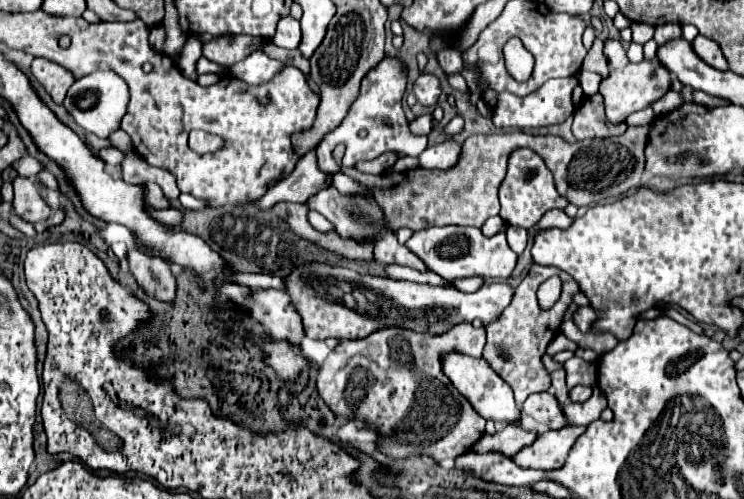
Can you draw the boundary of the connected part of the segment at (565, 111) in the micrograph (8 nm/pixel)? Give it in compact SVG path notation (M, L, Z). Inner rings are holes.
M565 77L565 79L549 79L545 85L541 85L537 91L533 91L527 97L515 97L513 93L495 93L487 91L485 101L493 109L493 123L495 127L545 127L545 125L555 125L563 123L571 113L573 113L573 103L571 103L571 93L577 87L575 77Z

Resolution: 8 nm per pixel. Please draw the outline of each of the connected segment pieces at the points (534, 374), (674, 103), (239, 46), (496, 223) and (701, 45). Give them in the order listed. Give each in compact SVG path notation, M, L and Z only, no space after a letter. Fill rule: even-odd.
M533 263L529 273L525 275L525 279L515 289L511 305L501 313L499 321L493 321L491 325L487 325L487 345L483 351L483 359L491 365L491 369L501 379L505 379L511 385L517 405L521 405L531 393L549 389L551 379L549 379L549 373L545 371L545 367L541 365L541 357L543 357L547 345L551 343L551 339L557 335L561 317L563 317L567 305L571 303L571 297L577 291L579 291L579 287L575 285L573 277L563 273L559 267L543 267L543 265ZM553 275L559 275L563 281L561 297L557 299L557 303L551 309L541 309L539 301L537 301L537 289L543 281L547 281Z
M669 90L660 99L655 101L651 107L656 115L665 115L684 103L681 92Z
M233 35L231 39L219 37L203 45L203 57L207 57L217 65L231 67L235 61L241 61L241 57L245 57L247 53L259 49L259 45L261 45L259 37L247 37L247 35Z
M495 216L489 218L482 227L482 233L487 236L491 237L497 234L500 231L505 231L506 223L502 220L500 216Z
M697 35L691 45L693 45L695 53L699 53L699 57L703 57L703 61L707 61L711 67L715 67L719 71L725 71L727 69L727 59L723 57L721 47L713 39L703 37L703 35Z

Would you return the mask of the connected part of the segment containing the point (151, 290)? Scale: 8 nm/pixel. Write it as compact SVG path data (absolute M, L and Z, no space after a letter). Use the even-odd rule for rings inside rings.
M133 247L129 249L129 269L149 297L163 303L175 301L175 275L165 261L147 257Z

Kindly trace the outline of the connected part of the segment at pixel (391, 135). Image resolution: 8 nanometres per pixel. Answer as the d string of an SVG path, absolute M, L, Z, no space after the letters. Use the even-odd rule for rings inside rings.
M385 57L377 67L373 67L363 77L361 87L359 87L359 95L351 103L345 119L335 129L331 129L327 135L323 135L323 139L315 147L317 165L323 173L335 175L337 169L341 171L341 167L353 167L359 159L375 159L385 151L397 151L403 155L417 157L427 147L427 137L411 135L411 131L407 127L409 121L405 119L403 109L401 109L401 97L405 91L405 75L407 75L407 71L399 59ZM387 121L393 121L393 123L387 125ZM359 131L365 131L367 135L359 137ZM339 143L345 145L345 155L343 155L341 165L337 165L331 157L333 147Z

